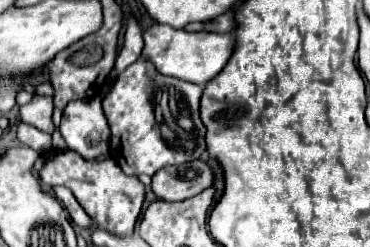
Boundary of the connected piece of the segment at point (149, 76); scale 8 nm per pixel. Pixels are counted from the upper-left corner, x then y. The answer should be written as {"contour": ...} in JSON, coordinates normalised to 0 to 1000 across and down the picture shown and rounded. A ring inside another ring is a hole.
{"contour":[[[378,231],[368,255],[357,255],[324,296],[303,368],[276,409],[286,482],[303,522],[297,636],[330,676],[341,709],[395,700],[405,717],[449,668],[492,668],[541,644],[546,619],[557,611],[557,579],[551,579],[557,514],[541,490],[541,425],[535,425],[541,385],[546,385],[546,344],[438,304],[395,231]]]}

